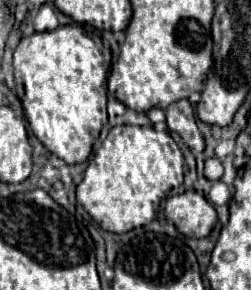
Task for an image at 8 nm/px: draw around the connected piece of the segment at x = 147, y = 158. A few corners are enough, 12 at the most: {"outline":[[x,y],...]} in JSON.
{"outline":[[114,126],[76,198],[106,232],[156,218],[182,184],[168,132]]}

